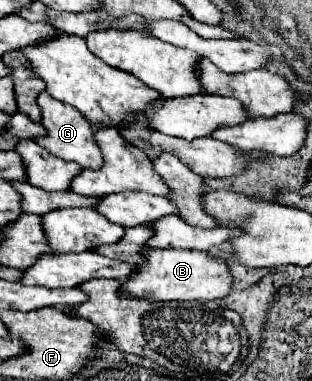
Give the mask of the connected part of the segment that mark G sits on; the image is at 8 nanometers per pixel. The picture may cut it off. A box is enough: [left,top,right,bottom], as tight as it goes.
[34,92,102,168]

